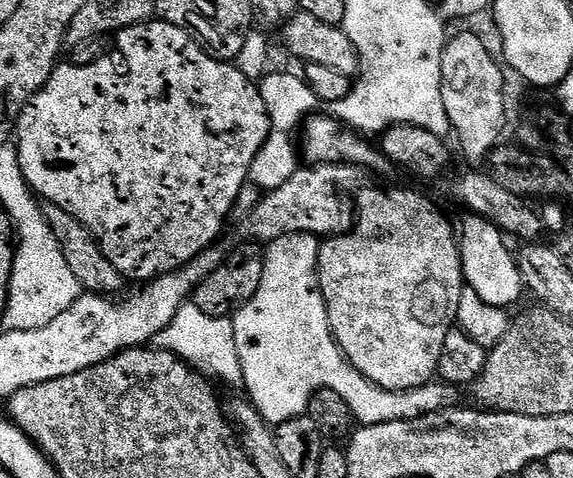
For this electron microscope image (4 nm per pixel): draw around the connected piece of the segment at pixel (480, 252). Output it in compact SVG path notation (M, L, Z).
M467 215L461 225L459 237L459 254L463 263L463 279L473 291L489 305L489 307L510 310L510 305L515 305L525 297L523 276L519 270L516 254L506 245L504 234L501 230L486 221L483 217Z

